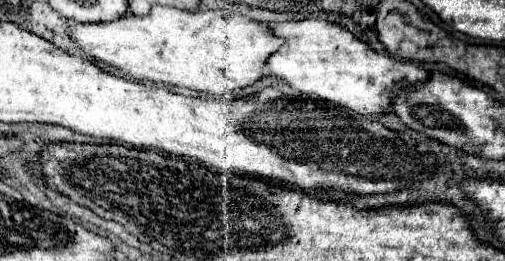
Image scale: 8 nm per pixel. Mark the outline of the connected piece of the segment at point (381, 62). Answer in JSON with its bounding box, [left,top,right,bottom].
[265,20,429,114]

